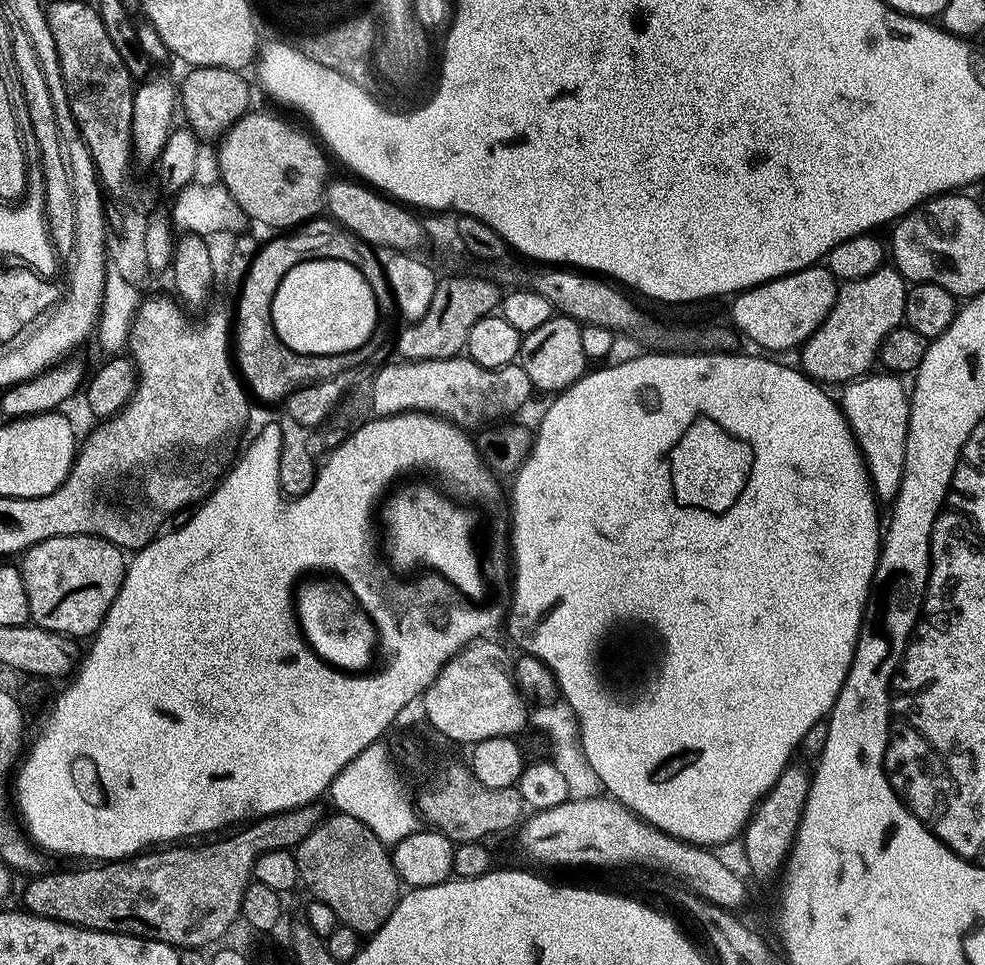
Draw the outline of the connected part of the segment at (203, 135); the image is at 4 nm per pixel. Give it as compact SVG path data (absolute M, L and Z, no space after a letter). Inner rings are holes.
M206 66L193 67L184 76L184 81L178 84L178 104L182 109L182 116L188 119L187 127L195 132L201 141L216 140L235 126L249 111L252 92L244 81L245 73L235 68L219 68Z

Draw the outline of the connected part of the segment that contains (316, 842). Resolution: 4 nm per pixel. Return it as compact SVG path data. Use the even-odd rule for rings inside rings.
M343 814L321 819L320 825L294 850L298 862L300 884L308 887L311 899L326 902L334 910L337 921L357 934L379 930L394 914L394 906L402 895L402 885L392 866L389 849L358 818Z

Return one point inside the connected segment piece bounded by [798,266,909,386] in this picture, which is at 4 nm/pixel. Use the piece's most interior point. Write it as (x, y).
(847, 342)

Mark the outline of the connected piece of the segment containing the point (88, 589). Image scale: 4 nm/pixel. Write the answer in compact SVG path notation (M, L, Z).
M51 536L29 548L23 553L22 560L24 564L21 563L19 569L26 582L26 598L30 598L31 623L59 636L88 638L100 629L114 598L118 598L118 590L124 581L126 552L100 536Z

